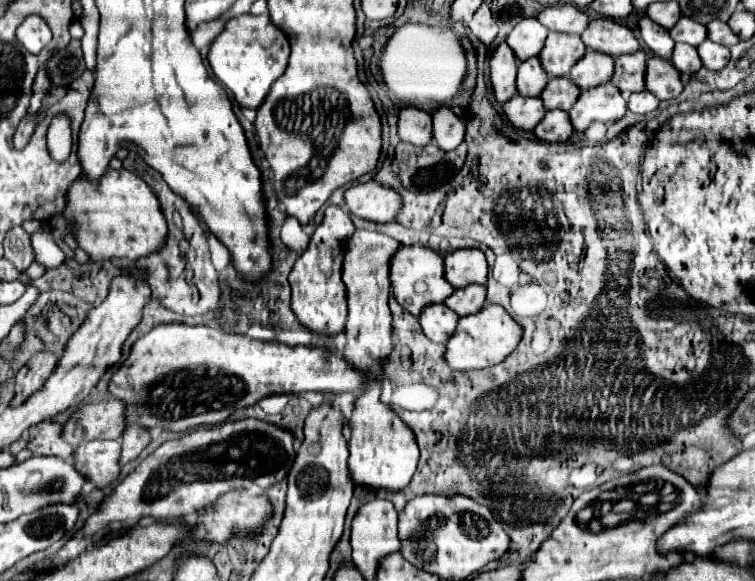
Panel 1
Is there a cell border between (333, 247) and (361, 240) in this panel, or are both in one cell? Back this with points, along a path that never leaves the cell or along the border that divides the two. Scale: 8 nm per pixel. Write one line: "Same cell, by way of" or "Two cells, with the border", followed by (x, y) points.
Two cells, with the border (345, 326), (348, 318), (348, 304), (347, 286), (344, 285), (342, 277), (344, 251), (346, 251), (346, 241), (351, 238), (356, 229)

